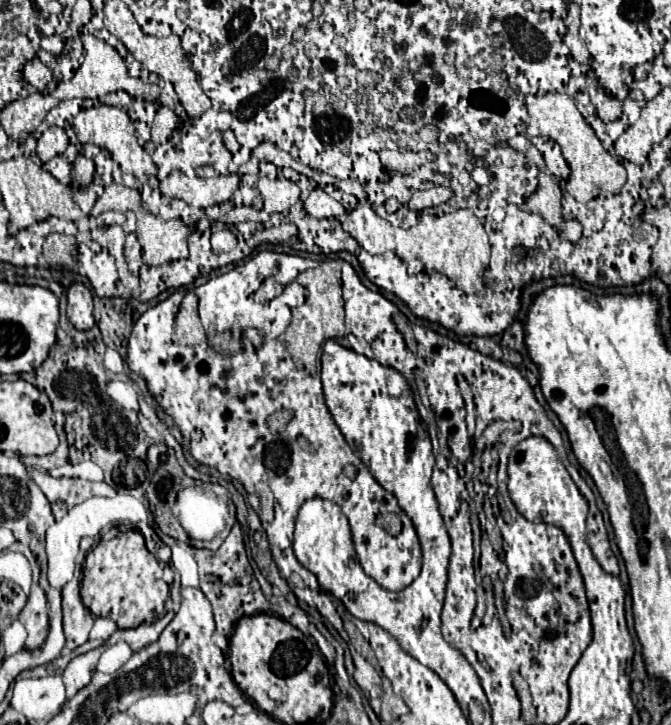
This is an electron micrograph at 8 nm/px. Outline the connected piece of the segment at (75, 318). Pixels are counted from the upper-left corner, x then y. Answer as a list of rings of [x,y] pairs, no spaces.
[[[72,284],[68,288],[68,320],[74,324],[76,330],[90,330],[96,320],[94,320],[94,304],[92,304],[92,294],[84,284]]]

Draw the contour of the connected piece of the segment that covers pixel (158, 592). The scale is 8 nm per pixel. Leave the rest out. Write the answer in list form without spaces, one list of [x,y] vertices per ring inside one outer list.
[[[136,530],[120,532],[112,540],[102,540],[96,548],[90,550],[86,556],[86,566],[84,566],[84,578],[82,578],[82,602],[84,606],[94,614],[102,618],[110,618],[118,624],[118,628],[138,628],[144,622],[154,622],[160,620],[166,614],[166,600],[168,600],[170,588],[162,580],[162,566],[152,556],[146,546],[144,546],[144,536]]]

